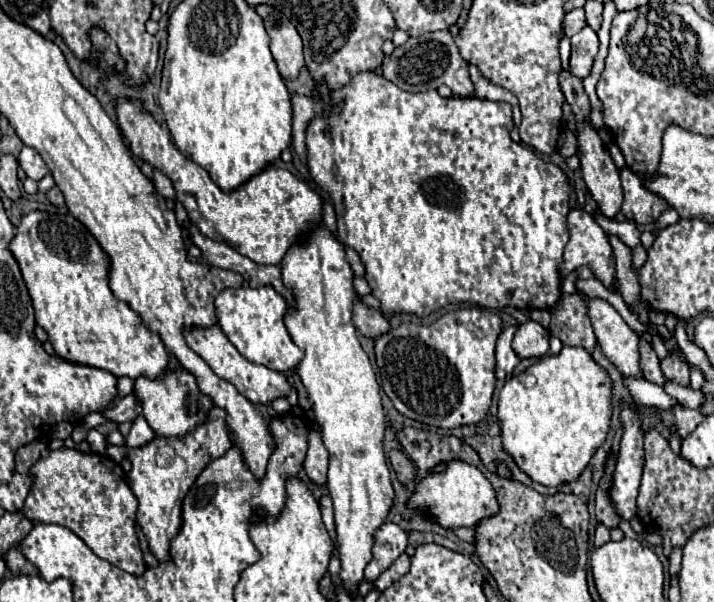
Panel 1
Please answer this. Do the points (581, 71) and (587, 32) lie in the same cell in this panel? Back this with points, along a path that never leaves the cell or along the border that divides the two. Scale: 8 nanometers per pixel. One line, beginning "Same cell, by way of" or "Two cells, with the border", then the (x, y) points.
Same cell, by way of (580, 52)

